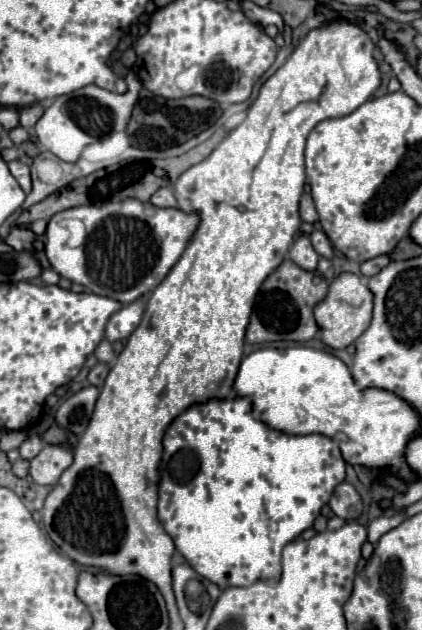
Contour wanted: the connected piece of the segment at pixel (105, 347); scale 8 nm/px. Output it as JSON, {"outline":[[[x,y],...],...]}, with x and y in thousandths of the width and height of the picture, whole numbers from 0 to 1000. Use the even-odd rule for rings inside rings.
{"outline":[[[246,538],[246,541],[242,541],[232,551],[227,551],[223,563],[227,563],[227,570],[232,570],[232,573],[265,579],[265,576],[270,576],[270,557],[265,557],[265,544],[261,544],[256,538]]]}

